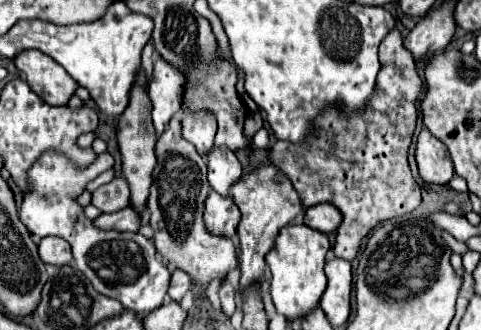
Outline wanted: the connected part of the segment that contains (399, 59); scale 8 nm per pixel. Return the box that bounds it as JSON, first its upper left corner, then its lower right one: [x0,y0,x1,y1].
[268,30,424,262]

